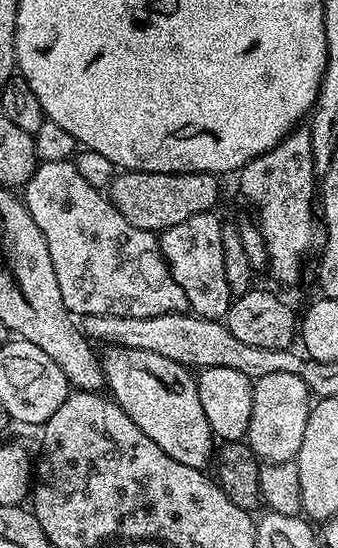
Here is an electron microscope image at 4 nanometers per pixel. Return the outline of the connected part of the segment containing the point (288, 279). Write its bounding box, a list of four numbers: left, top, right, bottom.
[238,127,318,284]

